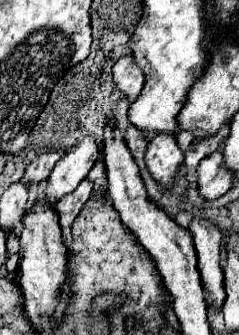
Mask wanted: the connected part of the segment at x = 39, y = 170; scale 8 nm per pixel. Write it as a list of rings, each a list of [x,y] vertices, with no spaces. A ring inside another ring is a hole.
[[[51,151],[51,153],[43,153],[39,155],[25,171],[25,177],[23,181],[29,185],[29,183],[41,183],[43,179],[47,179],[47,175],[53,171],[55,163],[65,155],[65,151]]]

